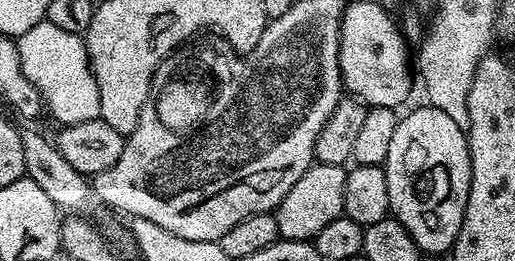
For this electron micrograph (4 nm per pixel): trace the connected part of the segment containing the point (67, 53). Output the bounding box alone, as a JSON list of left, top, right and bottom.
[16,19,102,126]

